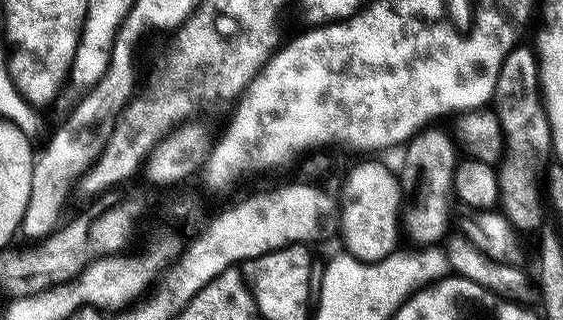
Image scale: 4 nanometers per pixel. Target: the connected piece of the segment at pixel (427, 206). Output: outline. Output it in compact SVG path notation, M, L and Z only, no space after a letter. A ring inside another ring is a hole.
M428 125L409 140L405 150L407 150L408 169L419 171L419 184L415 187L415 200L412 203L410 200L401 223L406 238L408 235L415 242L412 244L435 245L444 238L445 232L448 230L448 228L446 229L447 222L451 219L451 203L453 204L453 192L455 190L457 143L450 134L447 136L439 128L439 125Z

